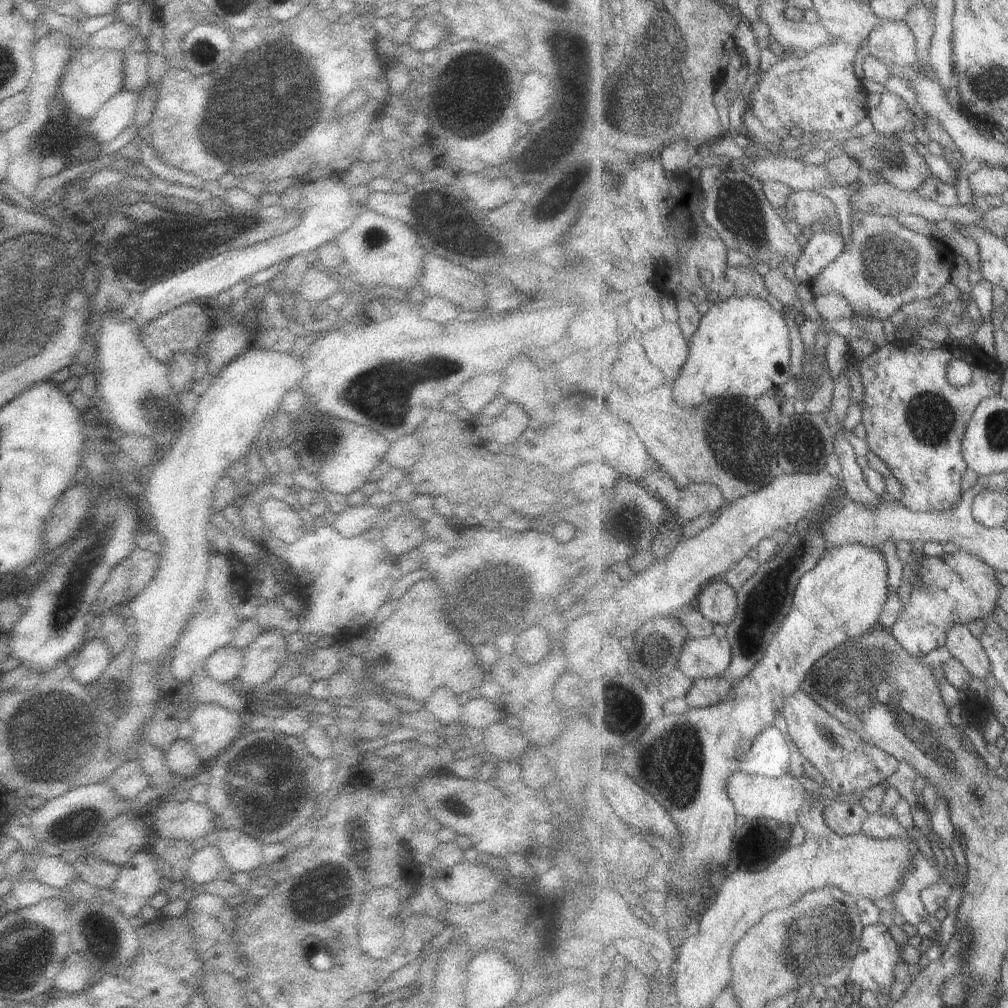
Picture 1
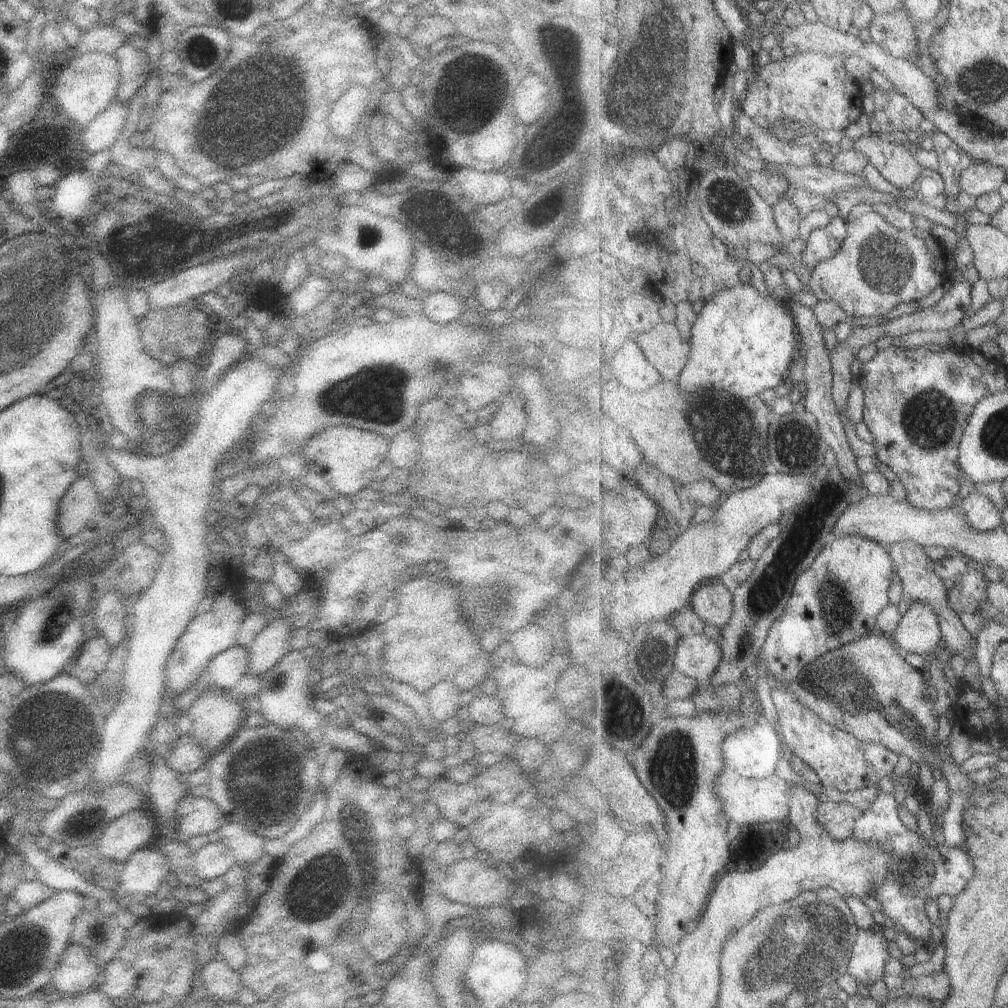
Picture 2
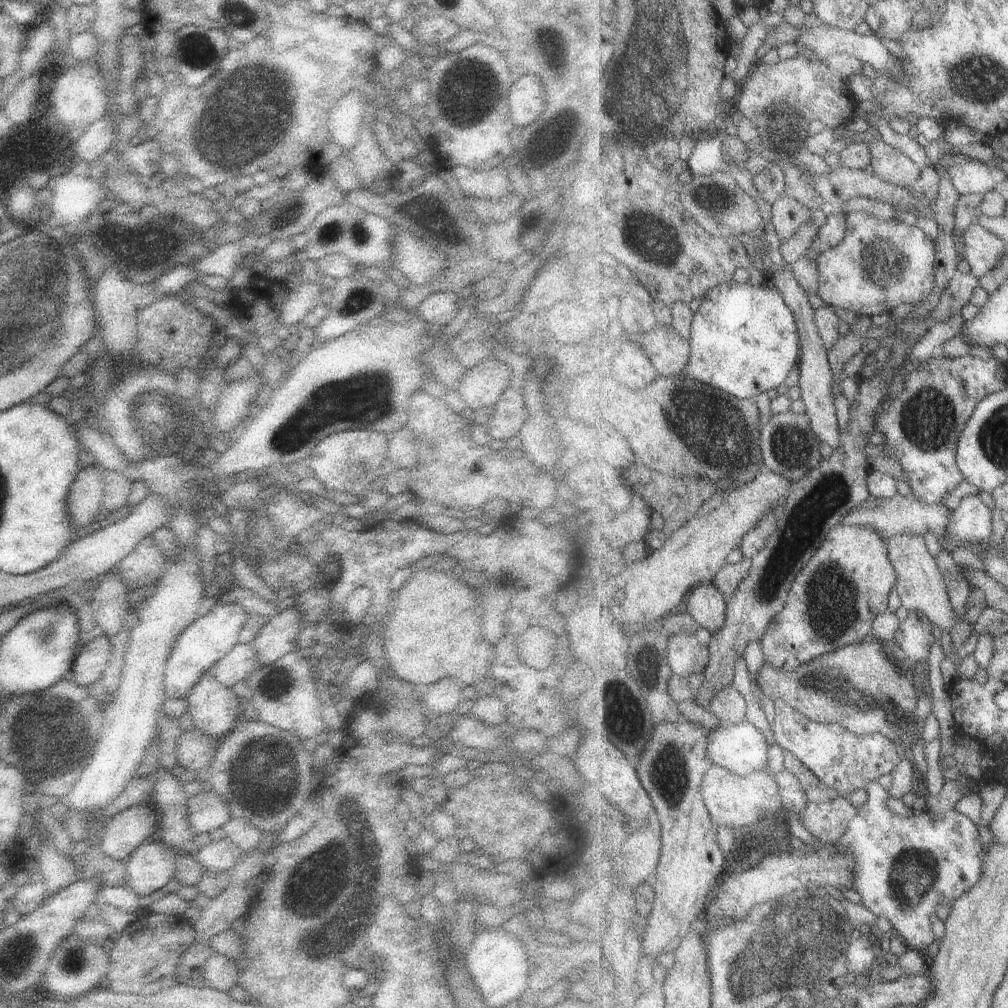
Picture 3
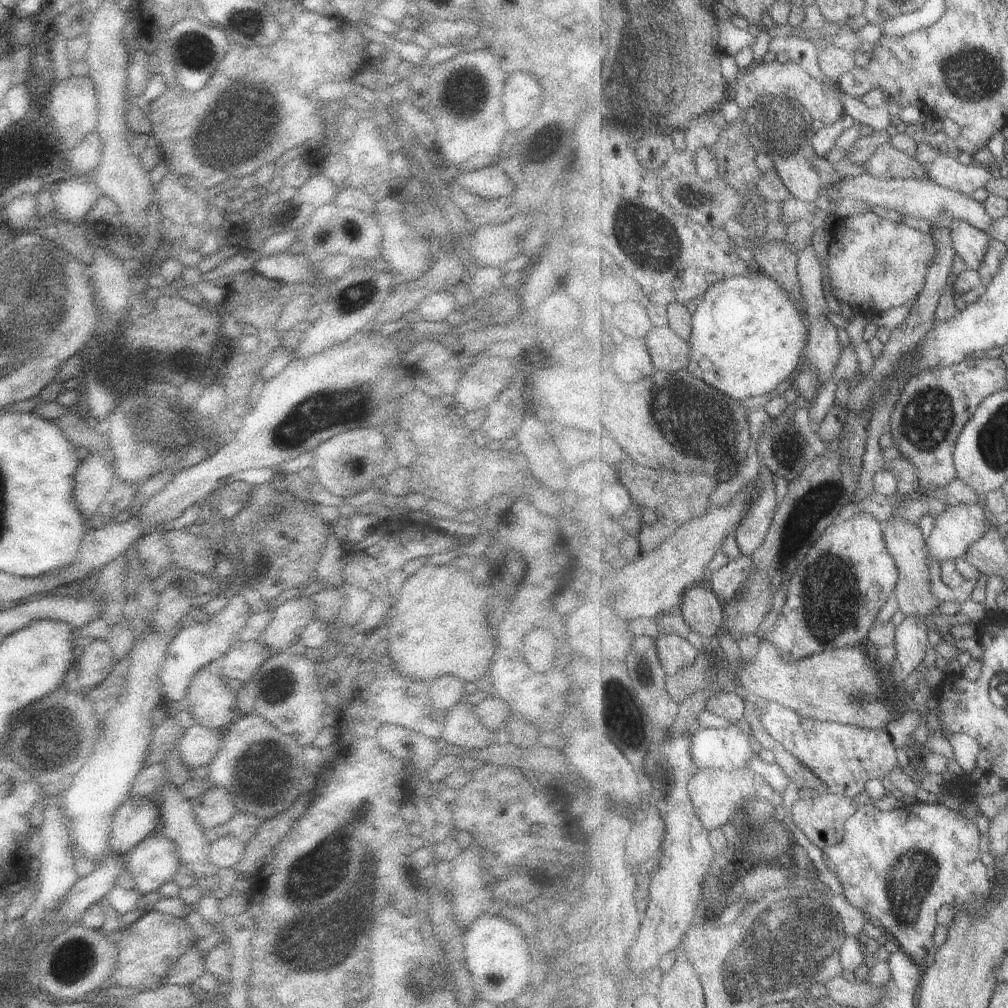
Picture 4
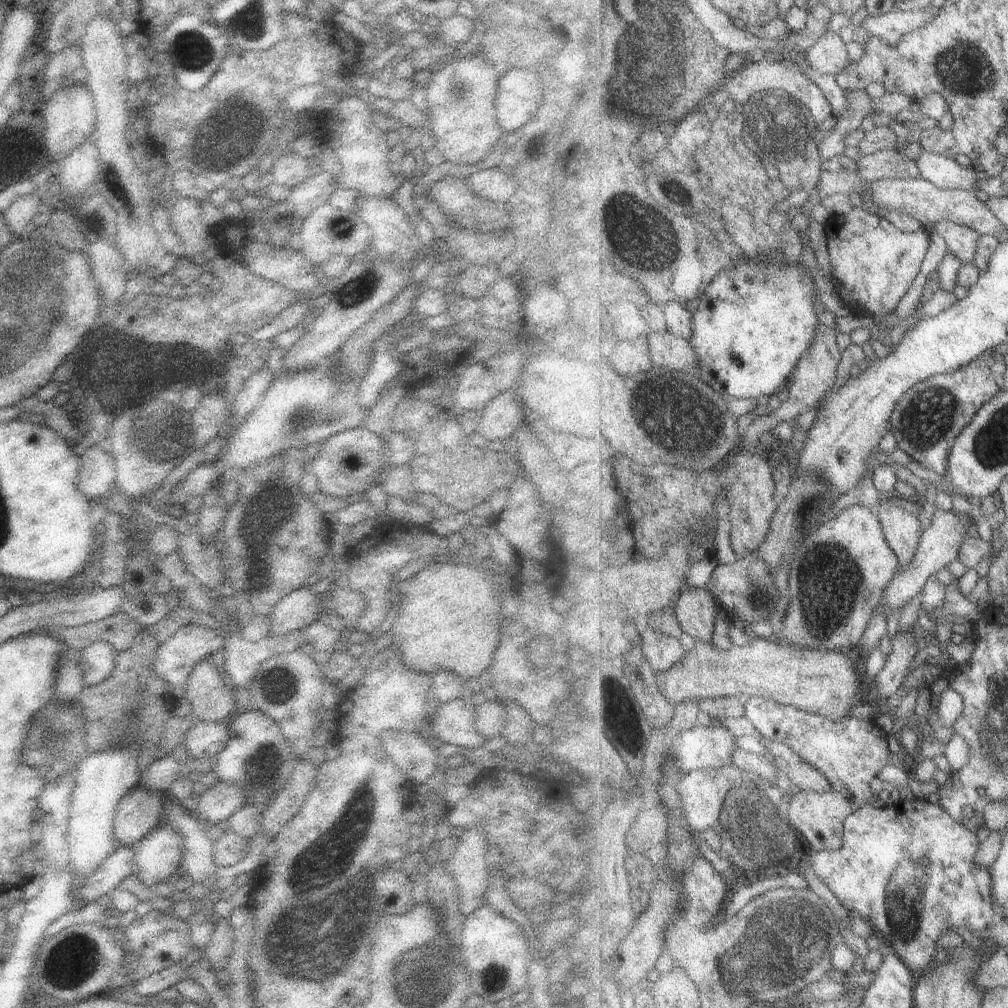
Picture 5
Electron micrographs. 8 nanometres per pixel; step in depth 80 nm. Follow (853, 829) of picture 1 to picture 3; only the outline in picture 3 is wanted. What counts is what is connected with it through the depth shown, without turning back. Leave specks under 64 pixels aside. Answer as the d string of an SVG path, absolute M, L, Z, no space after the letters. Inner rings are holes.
M841 795L824 803L809 802L802 811L801 824L815 838L829 846L835 846L845 836L851 819L860 808Z

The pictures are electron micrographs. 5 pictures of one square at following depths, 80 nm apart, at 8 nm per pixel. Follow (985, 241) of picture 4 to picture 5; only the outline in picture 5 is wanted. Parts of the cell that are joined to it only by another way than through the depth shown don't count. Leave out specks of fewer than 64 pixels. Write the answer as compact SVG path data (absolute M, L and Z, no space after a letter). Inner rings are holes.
M945 220L935 222L931 226L931 234L936 233L945 241L948 252L961 258L964 264L972 264L975 261L975 250L979 244L981 235L971 228L955 222Z

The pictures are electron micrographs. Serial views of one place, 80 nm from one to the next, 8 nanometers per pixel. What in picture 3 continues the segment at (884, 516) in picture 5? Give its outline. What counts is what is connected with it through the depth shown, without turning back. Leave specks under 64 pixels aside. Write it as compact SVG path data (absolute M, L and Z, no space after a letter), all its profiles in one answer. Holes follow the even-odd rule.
M901 535L887 539L888 552L894 567L898 572L898 582L895 589L902 598L902 606L911 612L920 610L927 615L927 618L935 623L941 630L949 633L957 626L958 618L955 618L954 606L950 601L950 594L946 581L943 580L941 571L937 567L935 558L931 556L927 544L921 535Z

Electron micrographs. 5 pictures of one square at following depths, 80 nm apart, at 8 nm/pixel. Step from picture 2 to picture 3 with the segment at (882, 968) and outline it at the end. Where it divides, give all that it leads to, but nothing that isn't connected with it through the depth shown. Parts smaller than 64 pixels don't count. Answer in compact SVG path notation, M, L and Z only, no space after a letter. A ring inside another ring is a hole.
M858 928L854 930L846 957L848 972L855 976L869 976L875 960L880 961L877 954L875 954L875 942L861 934Z

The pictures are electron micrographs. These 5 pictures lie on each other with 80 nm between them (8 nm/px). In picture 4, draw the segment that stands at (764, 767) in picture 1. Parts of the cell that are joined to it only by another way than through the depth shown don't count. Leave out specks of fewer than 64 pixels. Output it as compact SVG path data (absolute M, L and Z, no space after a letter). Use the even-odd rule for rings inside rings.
M729 724L718 729L706 729L696 725L689 734L692 757L699 768L725 768L737 770L745 768L755 756L764 756L764 752L753 752L751 748L752 732L743 732L737 725Z

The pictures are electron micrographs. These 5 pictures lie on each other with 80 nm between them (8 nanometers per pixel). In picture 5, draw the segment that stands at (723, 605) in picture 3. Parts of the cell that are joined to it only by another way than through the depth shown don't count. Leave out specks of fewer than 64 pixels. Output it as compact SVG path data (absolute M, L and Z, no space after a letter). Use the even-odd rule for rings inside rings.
M685 588L674 610L681 630L696 643L711 643L715 620L722 617L722 607L706 589Z

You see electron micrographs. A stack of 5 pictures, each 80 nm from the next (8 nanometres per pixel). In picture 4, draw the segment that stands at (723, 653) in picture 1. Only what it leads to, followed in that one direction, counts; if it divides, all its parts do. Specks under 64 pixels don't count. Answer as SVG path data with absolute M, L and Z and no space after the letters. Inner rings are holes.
M653 630L658 644L658 653L669 675L677 674L698 660L700 650L689 644L687 637L659 633Z

